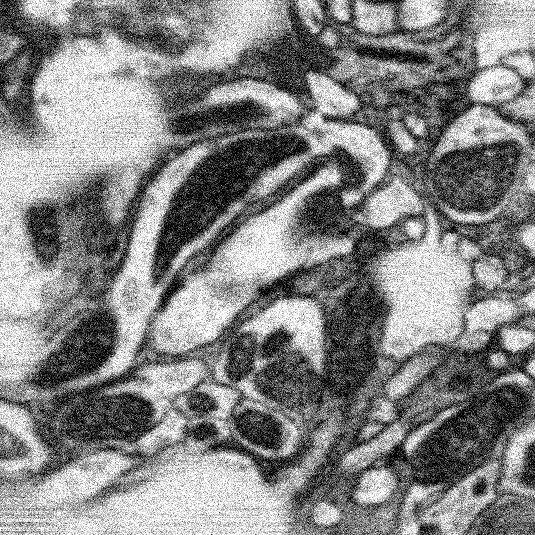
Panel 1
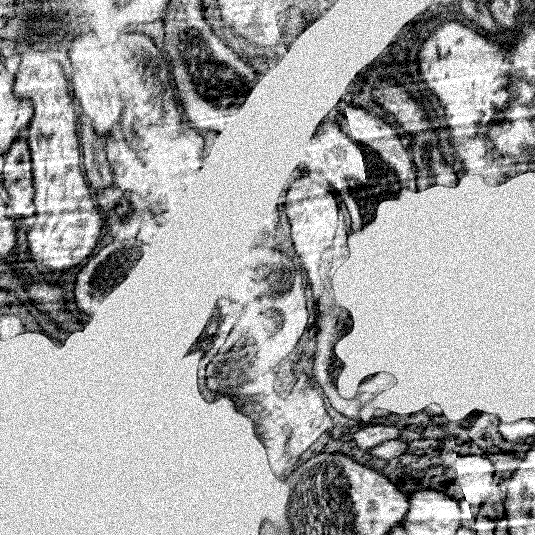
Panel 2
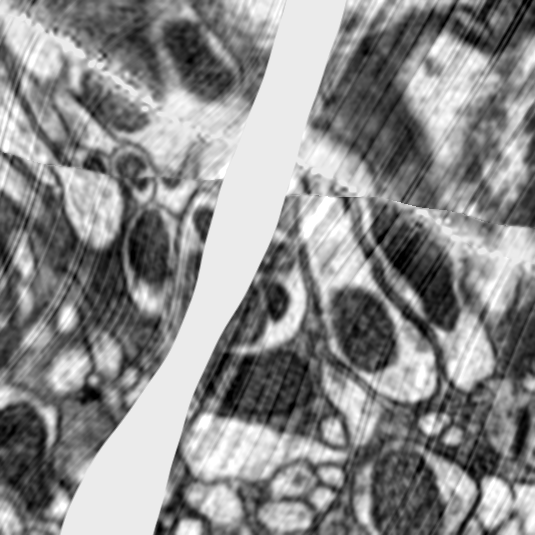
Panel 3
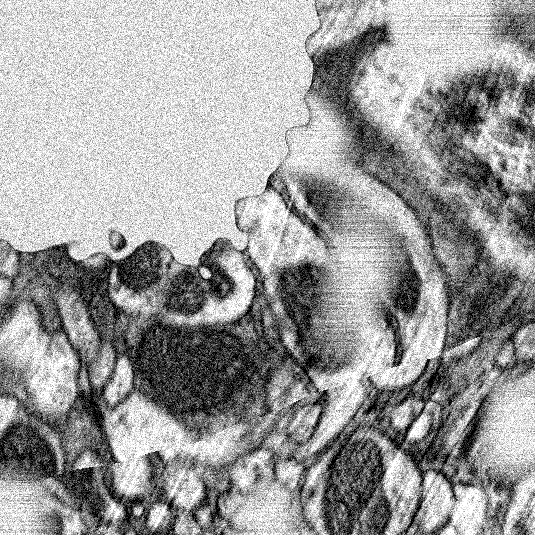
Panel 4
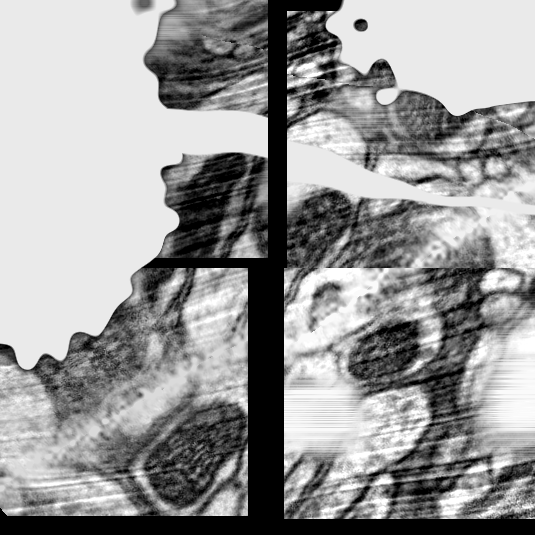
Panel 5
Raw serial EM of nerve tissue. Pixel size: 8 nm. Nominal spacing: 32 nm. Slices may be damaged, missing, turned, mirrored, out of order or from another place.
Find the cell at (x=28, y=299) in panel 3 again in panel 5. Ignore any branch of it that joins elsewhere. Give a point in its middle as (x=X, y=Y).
(x=501, y=462)

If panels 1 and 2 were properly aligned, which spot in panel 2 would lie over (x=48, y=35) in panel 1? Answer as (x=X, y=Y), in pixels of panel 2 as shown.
(x=513, y=55)

